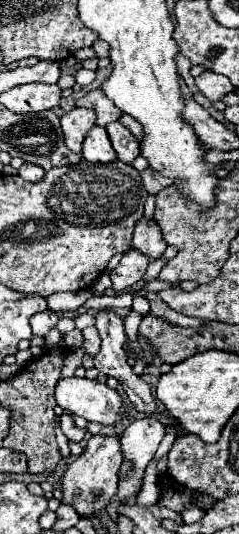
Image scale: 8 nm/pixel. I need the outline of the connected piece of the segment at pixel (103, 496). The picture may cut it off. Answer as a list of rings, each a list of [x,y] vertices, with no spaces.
[[[92,435],[88,439],[88,445],[84,453],[66,469],[62,477],[62,503],[68,503],[76,507],[76,511],[82,517],[94,515],[110,503],[114,497],[114,491],[118,487],[118,469],[122,465],[122,453],[120,453],[120,437],[118,435]]]

